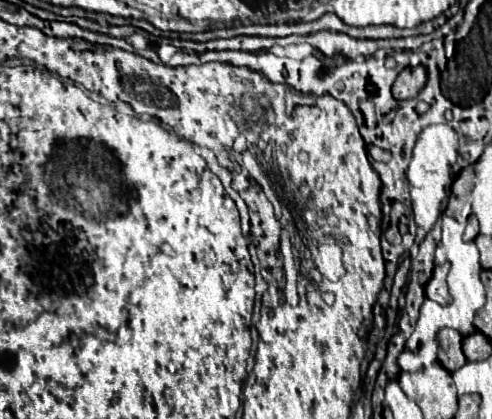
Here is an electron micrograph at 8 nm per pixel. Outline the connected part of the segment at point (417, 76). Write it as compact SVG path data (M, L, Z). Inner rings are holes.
M422 65L418 67L406 67L392 85L392 95L398 101L412 99L420 93L420 89L426 85L426 69Z

